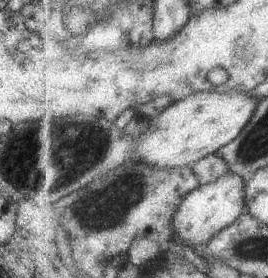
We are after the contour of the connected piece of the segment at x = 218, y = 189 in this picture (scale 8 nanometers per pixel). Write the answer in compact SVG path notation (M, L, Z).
M232 172L191 192L176 213L175 236L190 245L208 245L248 210L246 178Z

